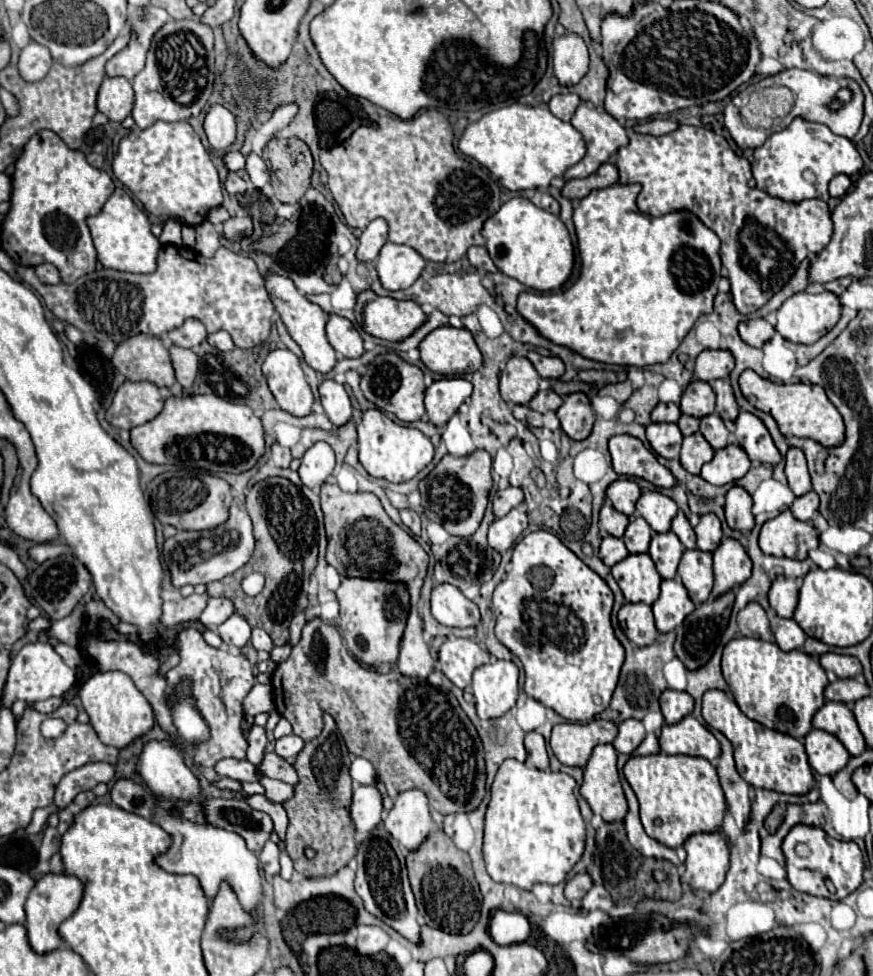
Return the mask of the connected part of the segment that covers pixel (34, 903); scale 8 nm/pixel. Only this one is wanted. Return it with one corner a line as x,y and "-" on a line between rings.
46,873
36,887
30,891
24,911
26,911
26,933
28,933
28,943
34,953
44,955
54,949
60,949
64,941
58,937
58,925
78,909
82,901
82,883
76,877
66,877
64,873
52,875

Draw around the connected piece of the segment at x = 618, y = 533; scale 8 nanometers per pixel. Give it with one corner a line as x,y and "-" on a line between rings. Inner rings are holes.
608,503
602,505
600,509
600,521
598,521
598,527
600,531
606,531
610,533
612,537
622,537
624,531
626,531
626,525
628,525
628,517
618,513
614,507
610,507

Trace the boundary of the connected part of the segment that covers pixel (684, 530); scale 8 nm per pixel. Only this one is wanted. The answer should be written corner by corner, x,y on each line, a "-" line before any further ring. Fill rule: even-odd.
682,511
678,513
678,517
674,517
674,521
672,521
672,531
678,535
678,539
682,541
682,545
684,545
686,549
696,549
694,529
692,529
692,525
688,523
688,519
684,517

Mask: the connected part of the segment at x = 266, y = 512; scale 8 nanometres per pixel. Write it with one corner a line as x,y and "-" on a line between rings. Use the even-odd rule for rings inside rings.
276,477
270,481
272,481
270,485
266,485
266,481
256,483
246,495
246,509
252,519
254,539
256,539
256,547
250,561
242,569
234,571
228,583
226,579
210,583
208,595
230,599
238,615
244,617
252,627
264,629
270,635
274,645
286,645
290,639
288,625
292,617
304,611
308,603
308,595
304,591
306,587
304,577
316,567
316,557
318,557
316,527
318,525
314,519
314,511
310,509
310,503
302,497
296,485
292,485
288,479
282,479
282,477
-
254,571
266,577
266,585
262,593
258,593
256,597
250,597
242,591
240,581

